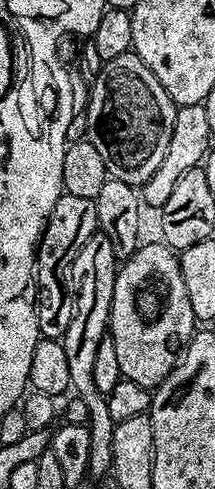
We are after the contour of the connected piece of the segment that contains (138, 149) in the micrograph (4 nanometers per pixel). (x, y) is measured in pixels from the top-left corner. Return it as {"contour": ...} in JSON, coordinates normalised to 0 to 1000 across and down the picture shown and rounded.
{"contour":[[[628,104],[549,110],[549,119],[479,125],[470,149],[423,166],[428,198],[409,204],[405,284],[423,286],[437,307],[474,315],[502,358],[526,368],[563,368],[619,380],[660,380],[753,339],[753,323],[772,323],[772,299],[791,299],[791,274],[809,274],[809,241],[823,215],[805,213],[781,186],[735,168],[735,160],[660,127]]]}

